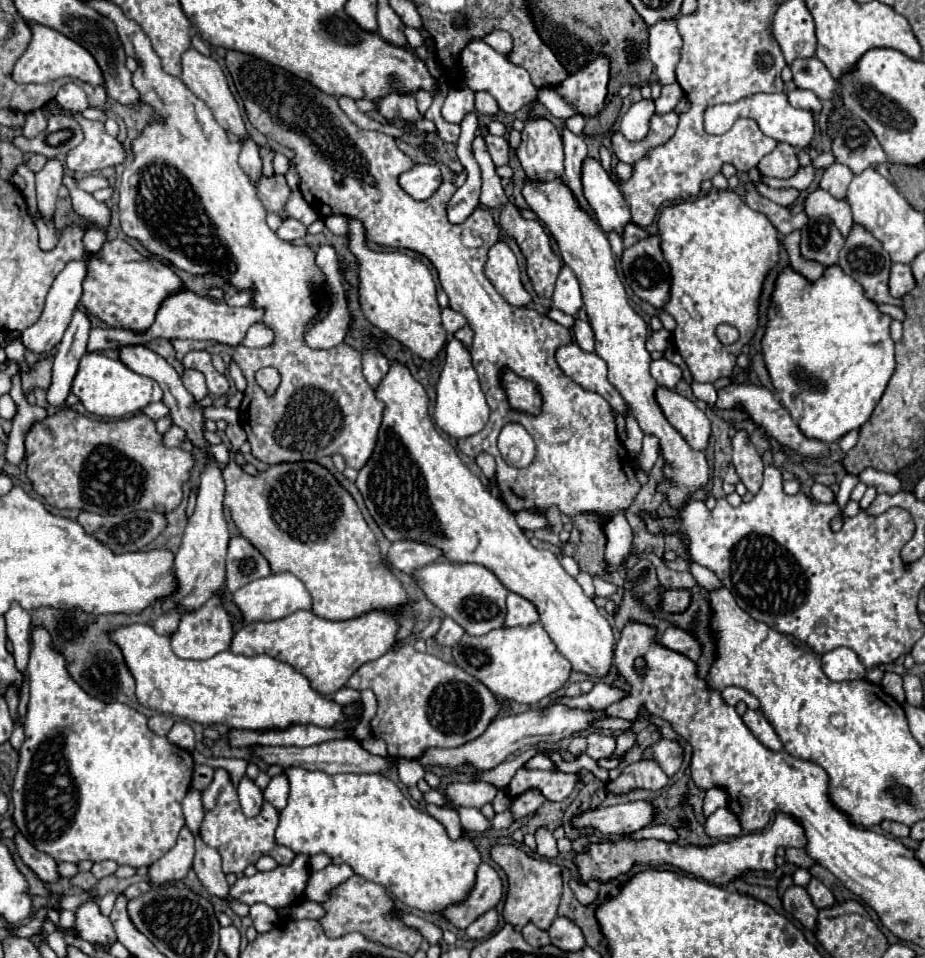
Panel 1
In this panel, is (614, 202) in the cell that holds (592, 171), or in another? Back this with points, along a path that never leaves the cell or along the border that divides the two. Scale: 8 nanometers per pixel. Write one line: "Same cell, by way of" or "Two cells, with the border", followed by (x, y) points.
Same cell, by way of (599, 188)

